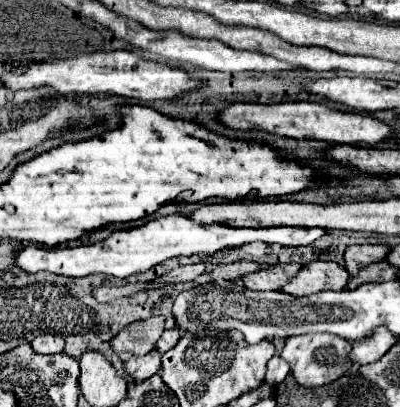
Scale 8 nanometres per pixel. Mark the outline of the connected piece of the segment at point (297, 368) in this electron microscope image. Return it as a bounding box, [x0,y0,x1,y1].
[281,334,351,386]

